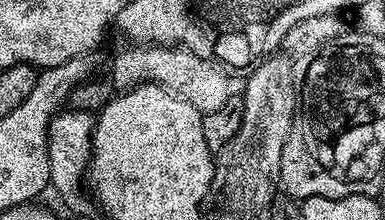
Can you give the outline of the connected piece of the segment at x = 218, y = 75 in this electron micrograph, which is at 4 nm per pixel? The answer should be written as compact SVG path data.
M127 46L124 52L116 54L109 79L119 90L136 88L138 84L156 84L206 114L221 110L225 102L233 99L230 75L232 73L224 65L201 58L182 46Z

